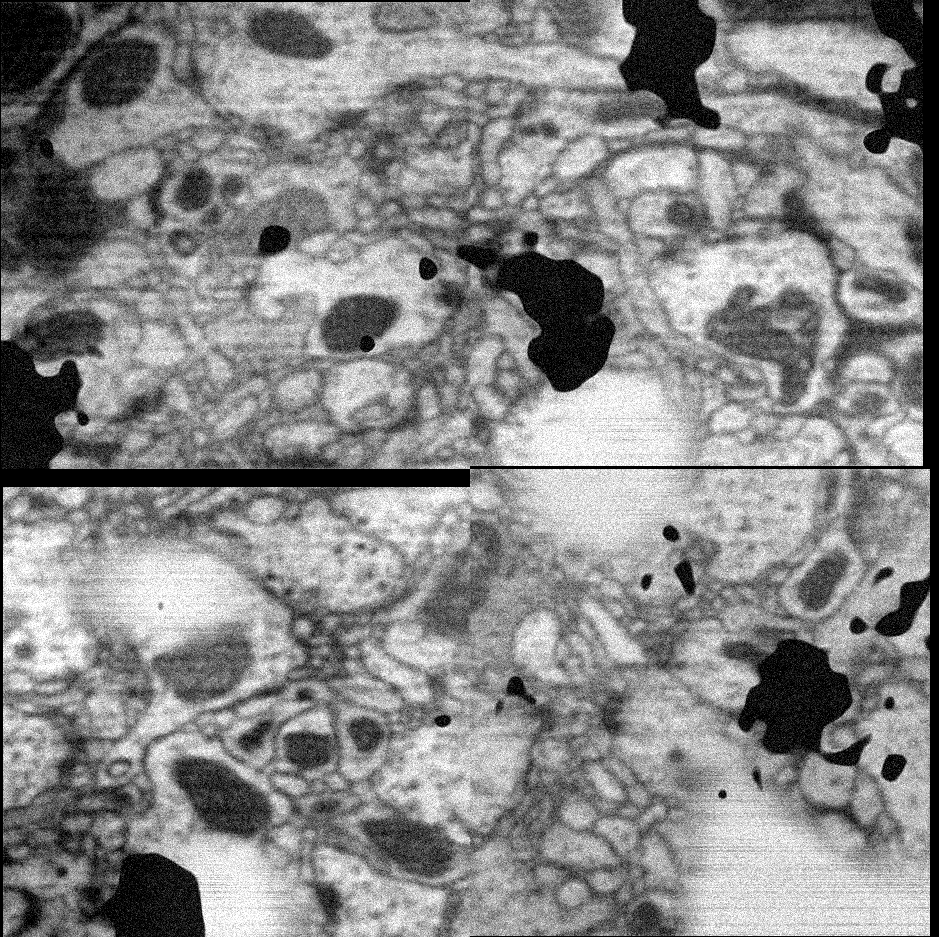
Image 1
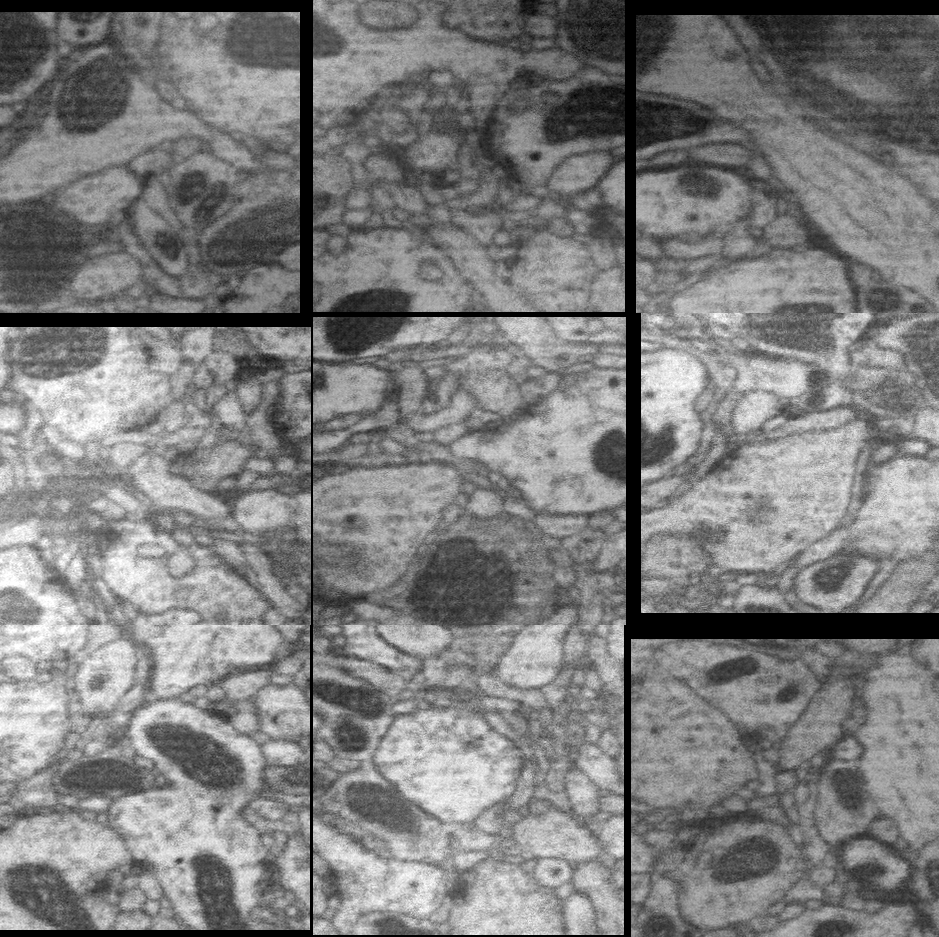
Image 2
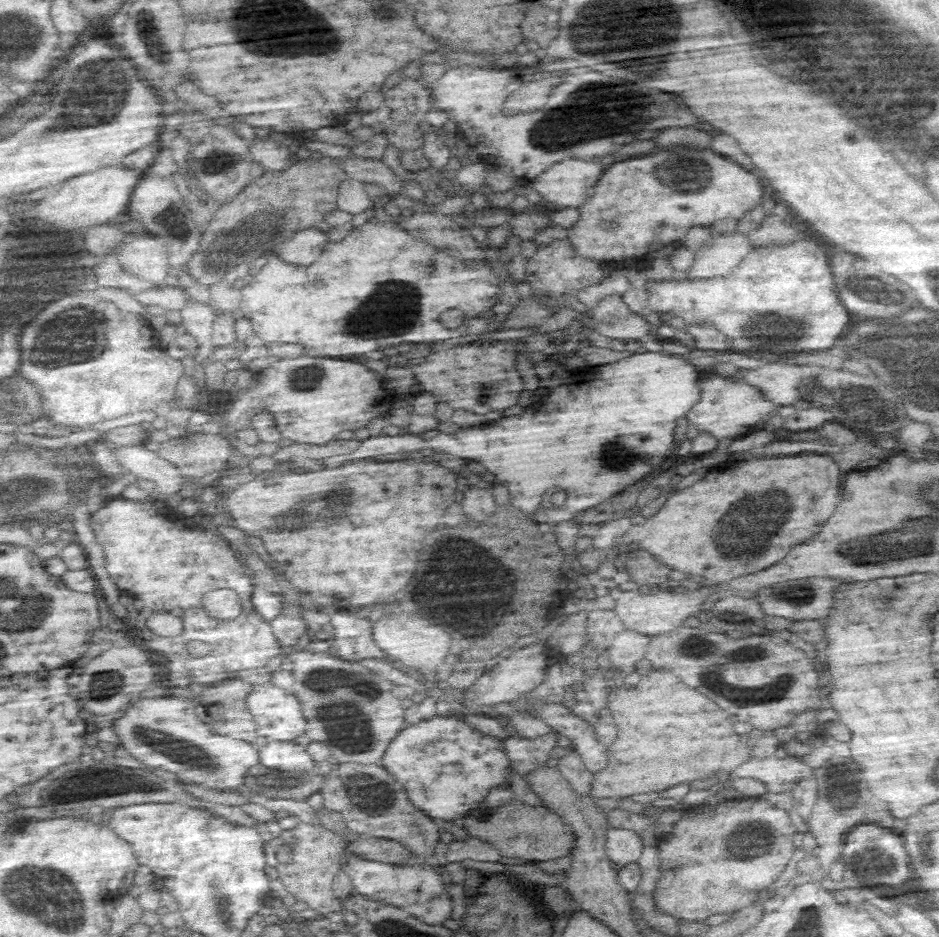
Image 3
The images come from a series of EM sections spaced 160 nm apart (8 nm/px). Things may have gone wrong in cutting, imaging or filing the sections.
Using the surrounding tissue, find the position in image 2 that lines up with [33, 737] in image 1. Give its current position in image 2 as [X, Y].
[28, 711]

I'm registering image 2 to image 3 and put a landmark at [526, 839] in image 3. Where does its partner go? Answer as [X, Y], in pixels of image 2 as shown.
[524, 837]

